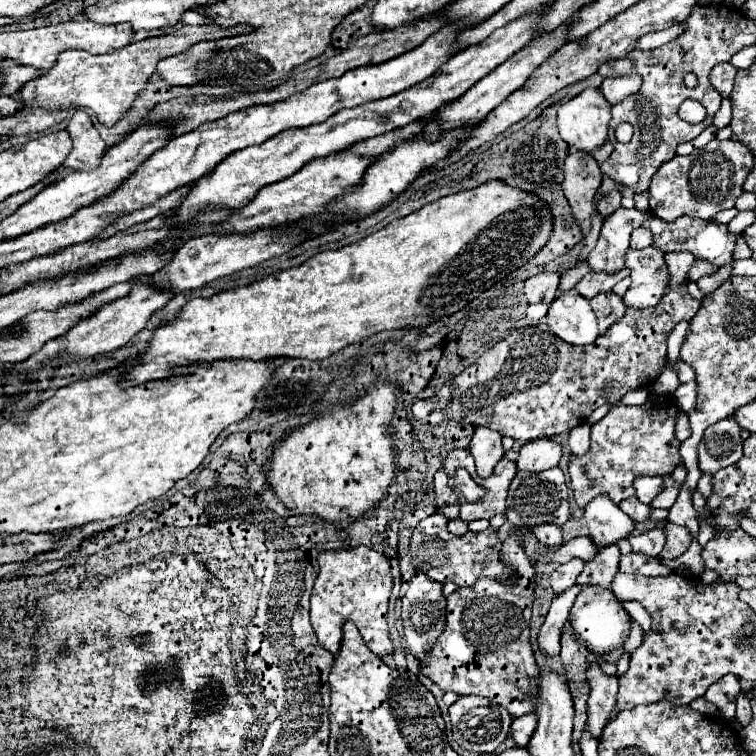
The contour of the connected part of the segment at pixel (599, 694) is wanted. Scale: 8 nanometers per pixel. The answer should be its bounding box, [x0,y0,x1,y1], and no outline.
[587,653,617,739]

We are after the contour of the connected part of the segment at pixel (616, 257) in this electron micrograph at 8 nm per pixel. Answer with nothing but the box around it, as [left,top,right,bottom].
[587,209,651,273]

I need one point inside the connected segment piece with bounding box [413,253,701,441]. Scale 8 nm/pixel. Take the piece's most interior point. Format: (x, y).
(531, 385)

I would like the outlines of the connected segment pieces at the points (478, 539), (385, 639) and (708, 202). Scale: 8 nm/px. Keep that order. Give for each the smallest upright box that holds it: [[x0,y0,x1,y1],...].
[[409,513,513,585],[311,547,393,657],[649,139,753,221]]

